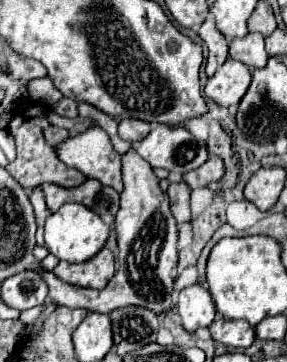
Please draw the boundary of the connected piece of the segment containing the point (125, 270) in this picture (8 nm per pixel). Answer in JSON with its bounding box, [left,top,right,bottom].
[35,148,177,314]

